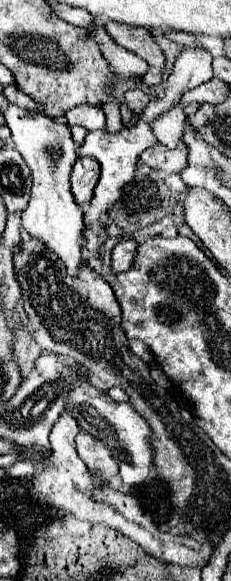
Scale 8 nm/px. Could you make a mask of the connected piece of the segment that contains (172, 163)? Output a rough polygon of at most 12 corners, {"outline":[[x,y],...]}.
{"outline":[[155,144],[141,162],[155,170],[179,174],[187,164],[187,146],[167,150]]}

